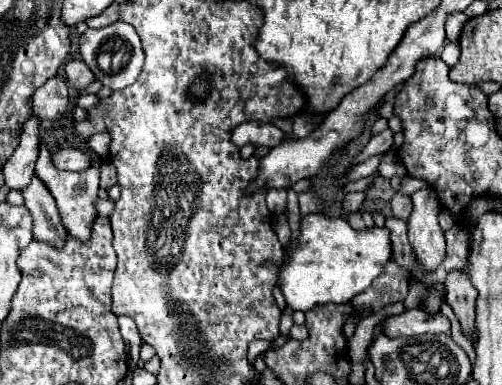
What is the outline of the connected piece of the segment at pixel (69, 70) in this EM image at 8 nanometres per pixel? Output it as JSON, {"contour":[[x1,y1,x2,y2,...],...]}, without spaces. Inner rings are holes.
{"contour":[[81,60,67,62,65,64,65,76,67,76,69,86,73,86,73,88,85,88,95,80,91,70,87,70,87,66]]}

